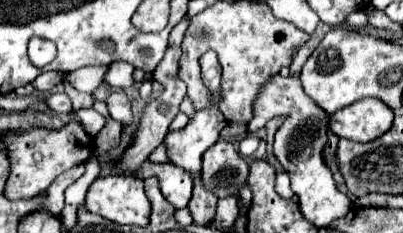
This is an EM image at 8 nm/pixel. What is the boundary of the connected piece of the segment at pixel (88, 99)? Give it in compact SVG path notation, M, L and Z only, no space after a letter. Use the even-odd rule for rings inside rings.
M65 84L65 92L67 92L67 96L69 96L71 102L73 102L73 110L81 110L81 108L91 108L91 106L93 106L93 96L75 92L75 88L71 88L71 86L67 86L67 84Z

